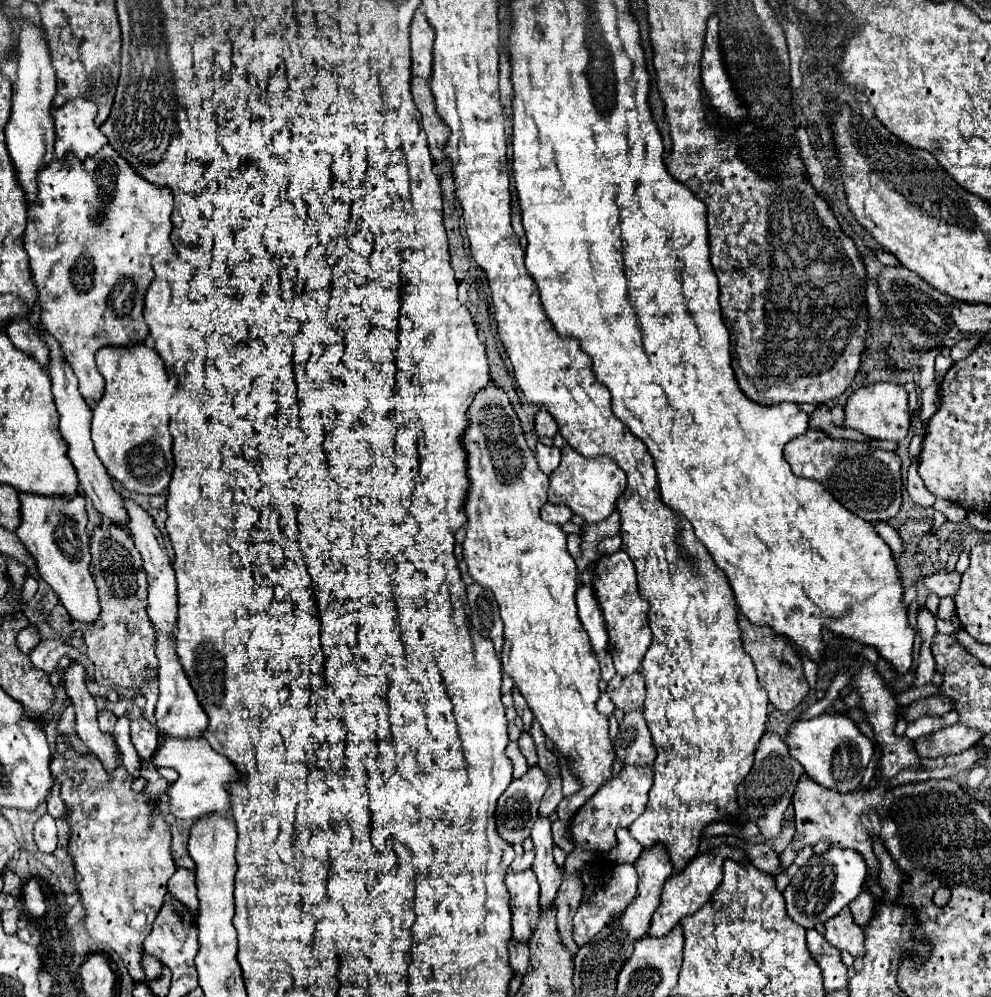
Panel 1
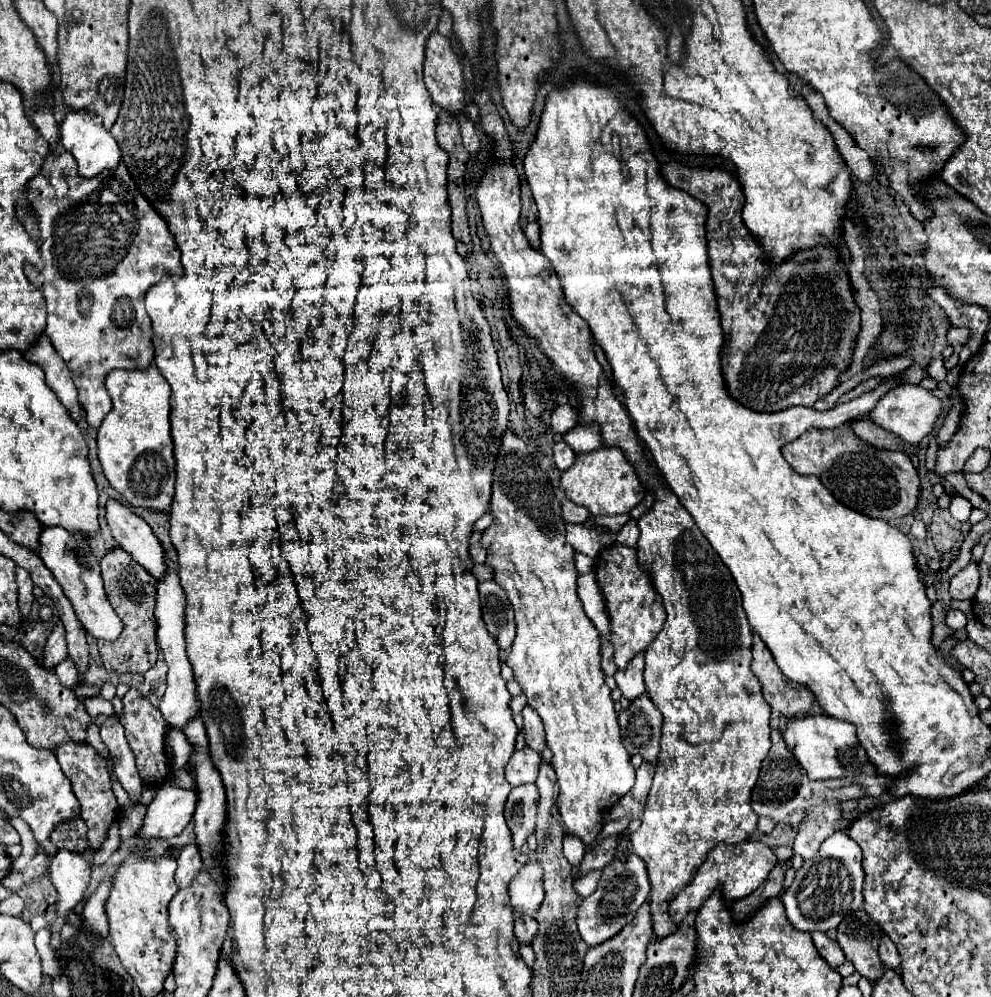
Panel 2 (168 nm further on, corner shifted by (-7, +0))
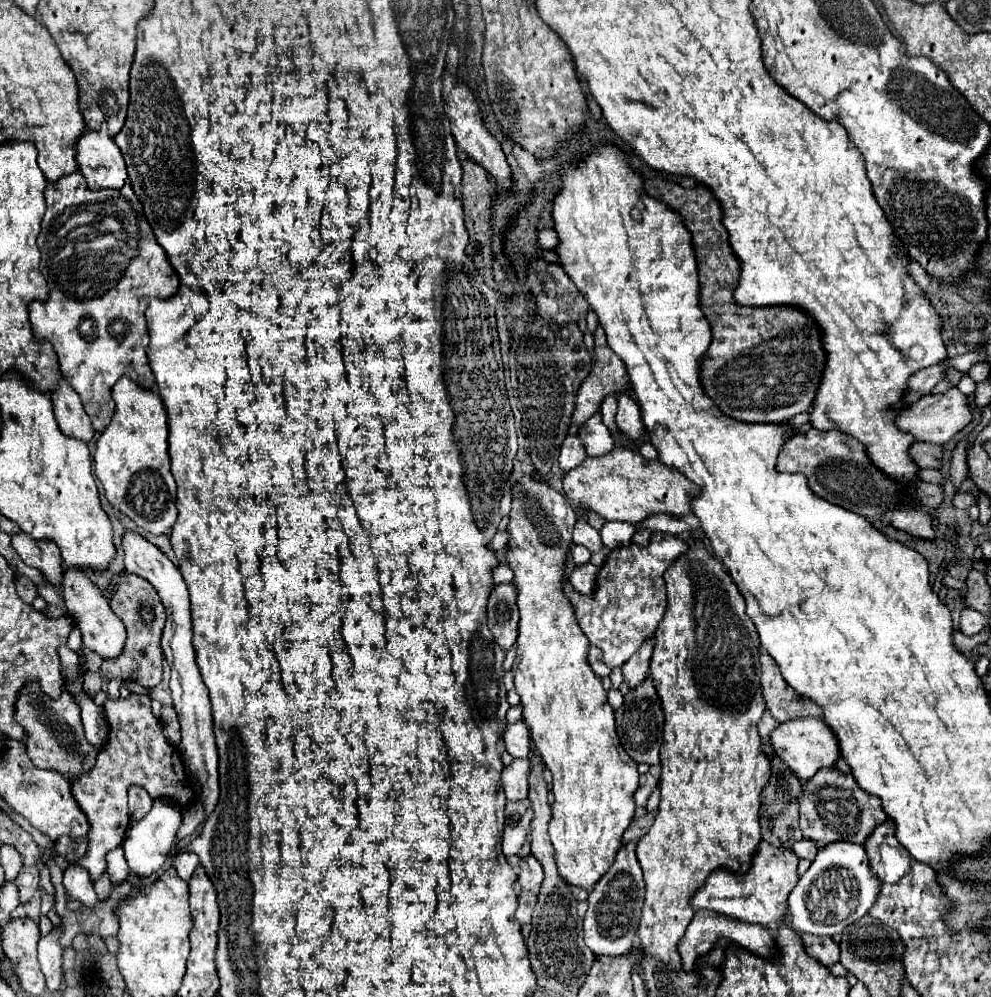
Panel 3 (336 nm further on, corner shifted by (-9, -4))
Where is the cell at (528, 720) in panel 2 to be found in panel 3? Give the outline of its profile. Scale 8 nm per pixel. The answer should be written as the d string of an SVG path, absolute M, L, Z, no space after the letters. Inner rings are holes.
M519 720L515 724L509 724L505 728L505 732L503 732L503 738L505 738L507 752L513 758L527 758L529 756L529 752L531 752L531 738L529 738L529 730L527 730L523 720Z

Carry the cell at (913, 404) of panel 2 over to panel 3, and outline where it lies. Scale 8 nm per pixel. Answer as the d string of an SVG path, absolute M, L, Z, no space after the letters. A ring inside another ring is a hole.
M949 388L943 394L921 396L917 402L901 408L901 412L897 412L895 416L895 426L911 434L917 442L929 442L929 444L939 444L939 446L951 440L953 434L965 428L969 422L971 422L971 412L967 408L967 396L961 394L957 388Z

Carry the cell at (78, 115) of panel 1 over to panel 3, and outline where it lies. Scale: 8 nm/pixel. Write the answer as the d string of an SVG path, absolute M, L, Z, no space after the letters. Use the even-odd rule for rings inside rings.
M105 124L101 130L83 132L83 136L75 142L75 160L91 190L119 190L127 180L123 154L105 132Z

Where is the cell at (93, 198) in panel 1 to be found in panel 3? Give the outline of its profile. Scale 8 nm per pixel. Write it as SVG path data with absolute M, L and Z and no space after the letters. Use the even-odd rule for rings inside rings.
M73 172L57 182L47 182L45 204L47 212L43 216L37 246L41 252L41 274L49 284L49 296L43 302L35 300L29 304L29 322L37 338L47 338L53 344L63 376L81 396L95 432L101 434L115 410L111 388L121 376L135 380L147 390L155 386L155 376L145 354L149 342L145 320L147 300L151 296L173 296L179 290L179 276L165 250L155 240L153 230L145 220L143 206L129 182L125 182L121 190L93 192L87 188L85 178L79 172Z

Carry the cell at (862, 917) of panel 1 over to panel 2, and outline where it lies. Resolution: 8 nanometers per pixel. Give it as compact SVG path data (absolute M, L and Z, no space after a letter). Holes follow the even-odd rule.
M883 936L881 938L881 944L879 944L879 956L883 960L883 964L891 970L895 970L897 974L901 974L901 968L899 968L899 952L895 948L895 944L891 942L891 938Z

